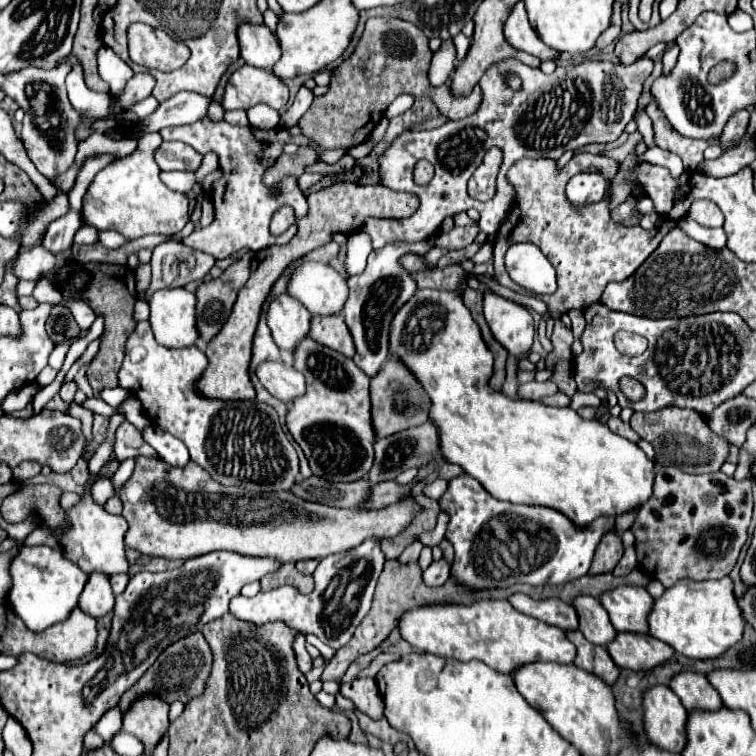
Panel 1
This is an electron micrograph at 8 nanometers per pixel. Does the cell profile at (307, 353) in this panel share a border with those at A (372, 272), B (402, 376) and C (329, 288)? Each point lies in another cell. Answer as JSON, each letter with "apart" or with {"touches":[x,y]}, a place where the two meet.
{"A":{"touches":[360,369]},"B":{"touches":[370,410]},"C":"apart"}

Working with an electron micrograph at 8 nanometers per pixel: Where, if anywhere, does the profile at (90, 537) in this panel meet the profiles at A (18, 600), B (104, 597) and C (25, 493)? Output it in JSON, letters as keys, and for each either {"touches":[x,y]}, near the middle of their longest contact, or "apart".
{"A":{"touches":[73,561]},"B":{"touches":[100,570]},"C":{"touches":[65,522]}}

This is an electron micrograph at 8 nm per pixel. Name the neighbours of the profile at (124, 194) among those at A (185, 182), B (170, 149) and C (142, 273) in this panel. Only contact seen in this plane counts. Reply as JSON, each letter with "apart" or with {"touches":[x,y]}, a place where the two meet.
{"A":{"touches":[169,187]},"B":{"touches":[155,159]},"C":"apart"}

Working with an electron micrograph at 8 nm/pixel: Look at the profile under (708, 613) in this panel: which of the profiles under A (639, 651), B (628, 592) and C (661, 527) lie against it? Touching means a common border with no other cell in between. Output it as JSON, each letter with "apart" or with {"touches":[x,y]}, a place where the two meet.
{"A":{"touches":[662,641]},"B":{"touches":[648,615]},"C":{"touches":[696,579]}}

